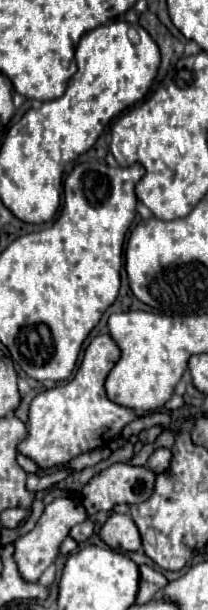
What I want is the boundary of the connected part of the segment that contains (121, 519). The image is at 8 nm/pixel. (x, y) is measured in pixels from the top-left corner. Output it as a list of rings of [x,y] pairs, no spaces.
[[[112,514],[104,526],[100,528],[100,538],[112,548],[112,550],[124,550],[134,552],[142,548],[140,532],[134,524],[134,520],[128,514]]]

